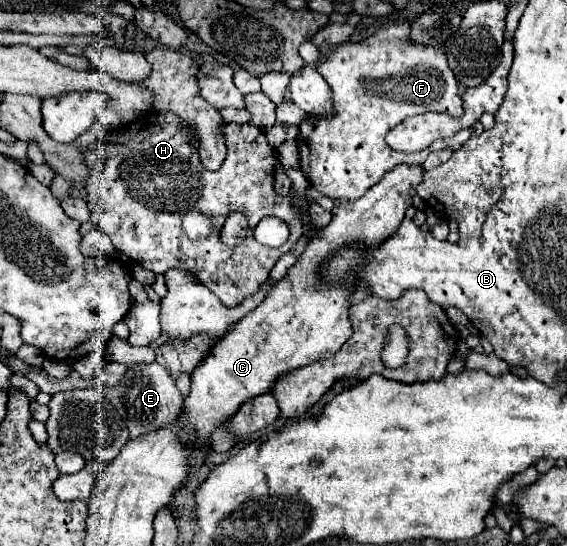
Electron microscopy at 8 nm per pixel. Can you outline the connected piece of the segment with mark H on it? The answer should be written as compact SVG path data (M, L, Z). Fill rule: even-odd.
M150 111L144 117L126 125L126 129L110 131L106 129L106 137L102 145L106 149L106 161L94 167L94 175L88 179L90 201L88 207L92 209L92 221L112 239L118 253L128 255L138 265L154 271L166 273L172 267L186 269L194 273L224 305L240 305L248 295L256 293L258 285L266 281L274 263L290 251L290 247L302 235L302 221L298 207L288 201L280 201L282 196L276 195L274 190L274 163L278 161L276 151L268 145L266 135L262 129L244 123L224 123L224 141L226 141L226 159L218 171L208 171L196 163L196 141L186 121L174 117L174 113L158 113ZM240 211L246 213L250 223L248 237L238 247L226 247L220 241L220 229L228 217L228 213ZM264 217L278 217L280 221L288 223L290 237L282 247L264 247L254 239L254 227Z

